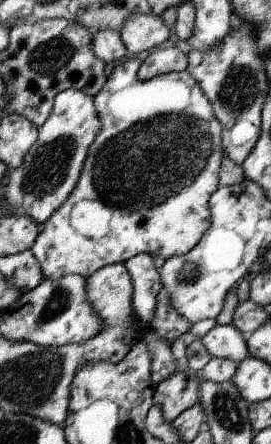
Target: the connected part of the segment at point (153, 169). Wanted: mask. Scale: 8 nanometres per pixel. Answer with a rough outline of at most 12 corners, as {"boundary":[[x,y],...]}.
{"boundary":[[127,57],[32,249],[47,279],[211,229],[222,123],[187,70]]}

